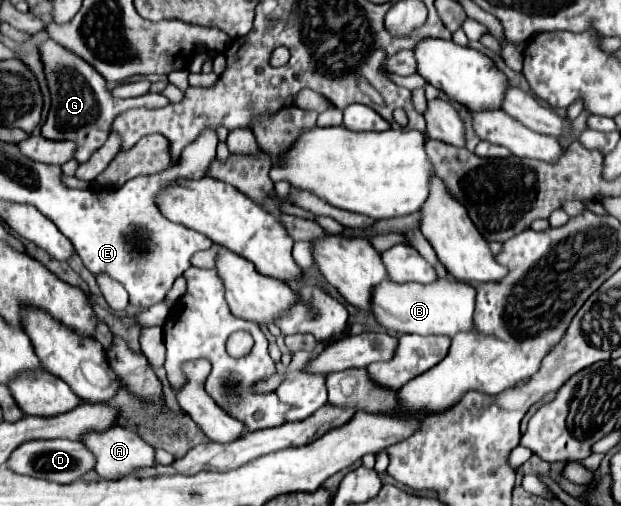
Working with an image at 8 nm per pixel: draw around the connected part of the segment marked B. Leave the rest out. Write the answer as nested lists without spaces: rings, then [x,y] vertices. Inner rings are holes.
[[[436,280],[434,284],[394,284],[382,282],[374,288],[372,310],[376,320],[390,330],[402,334],[420,334],[420,336],[454,336],[458,332],[474,330],[474,302],[476,290],[458,280]]]

